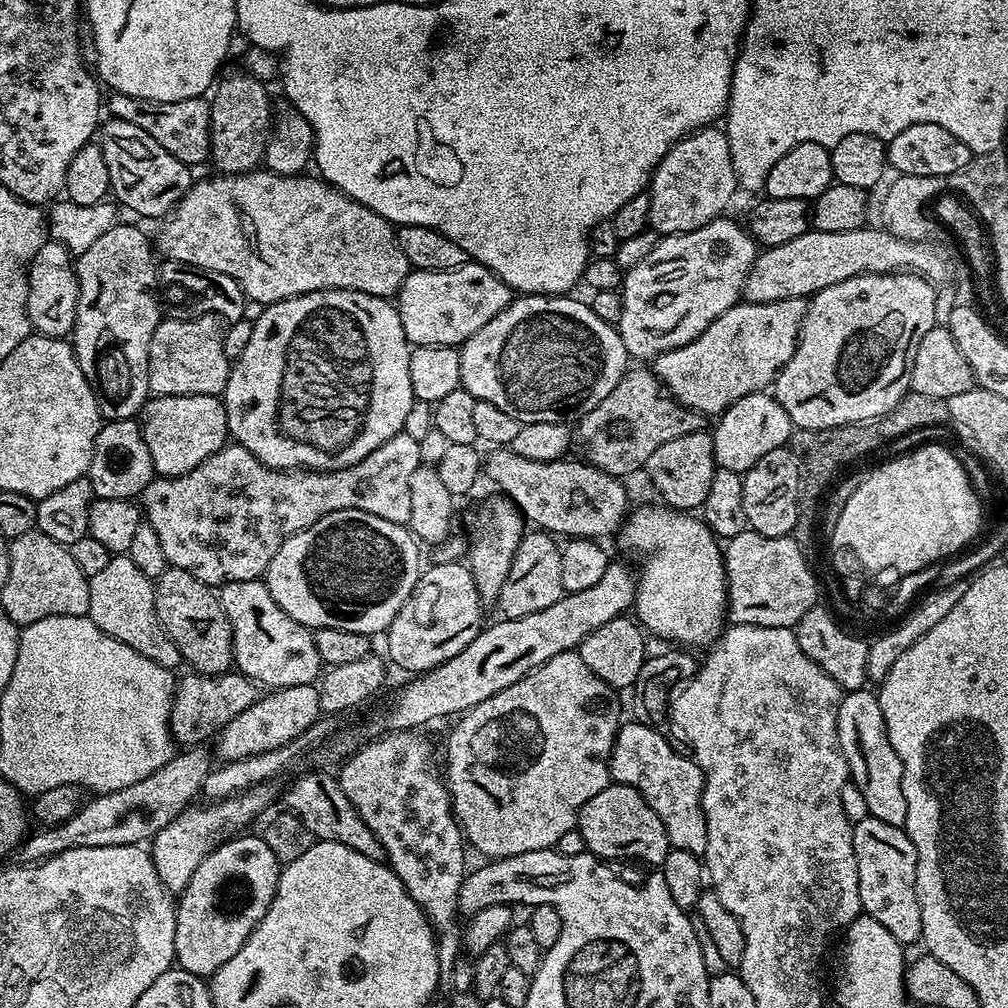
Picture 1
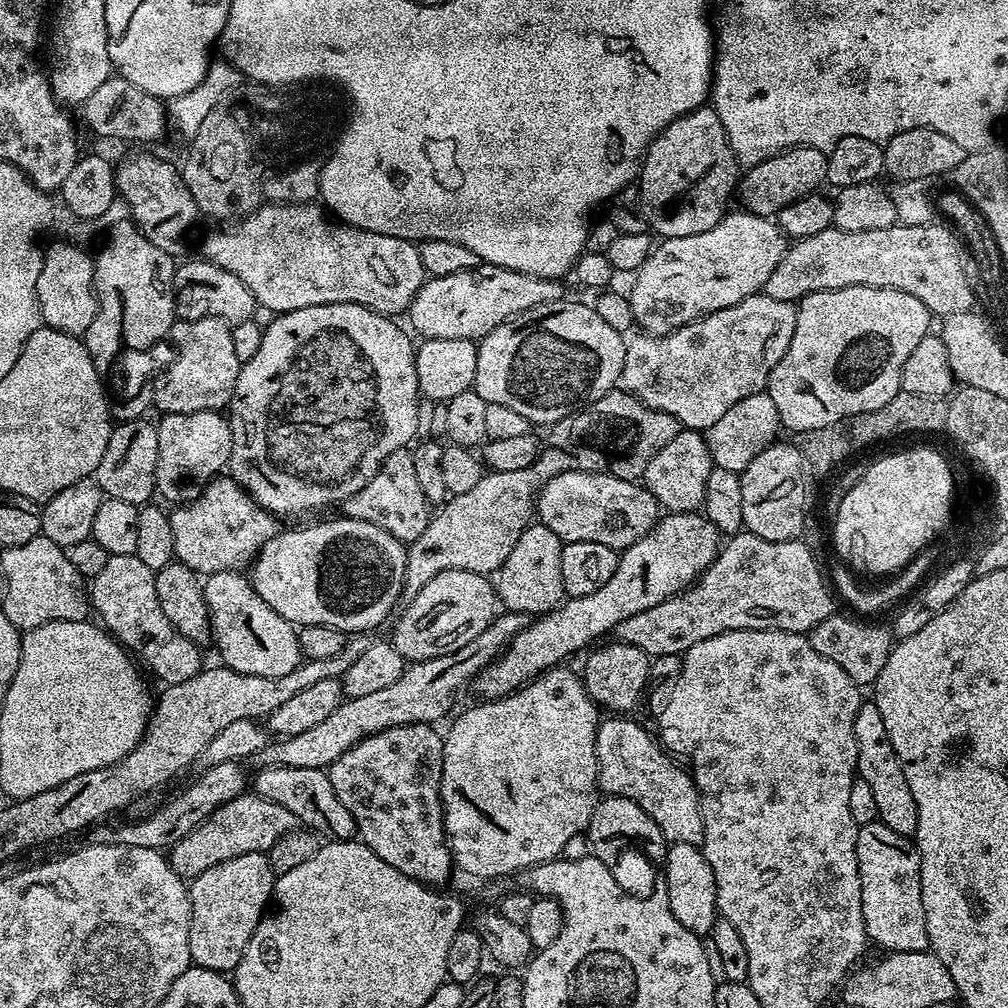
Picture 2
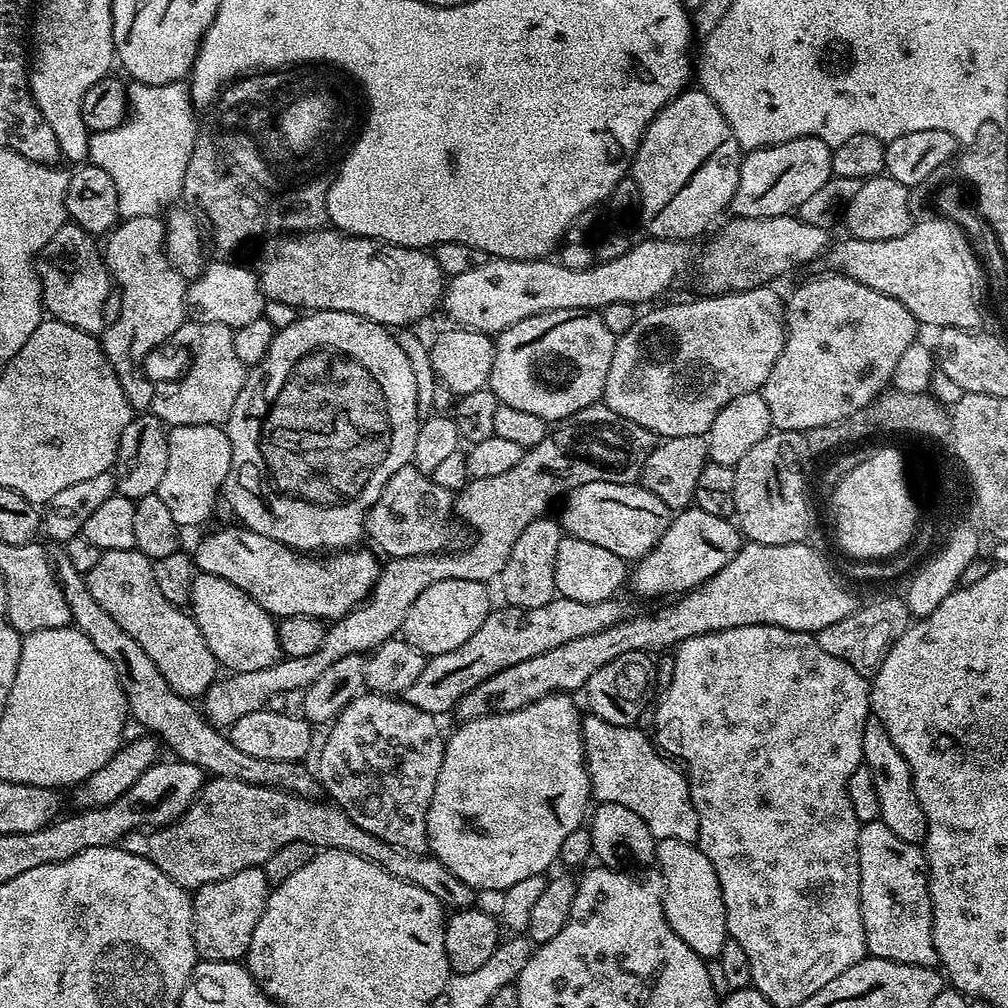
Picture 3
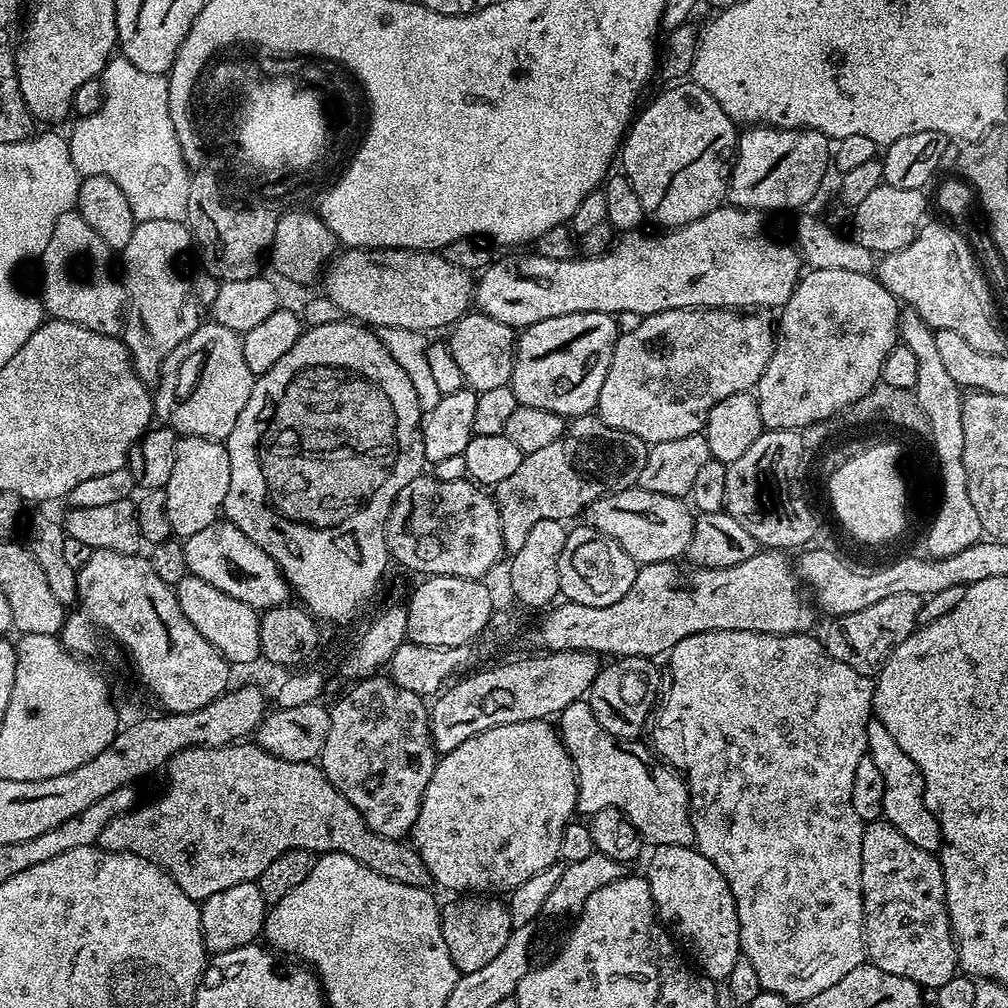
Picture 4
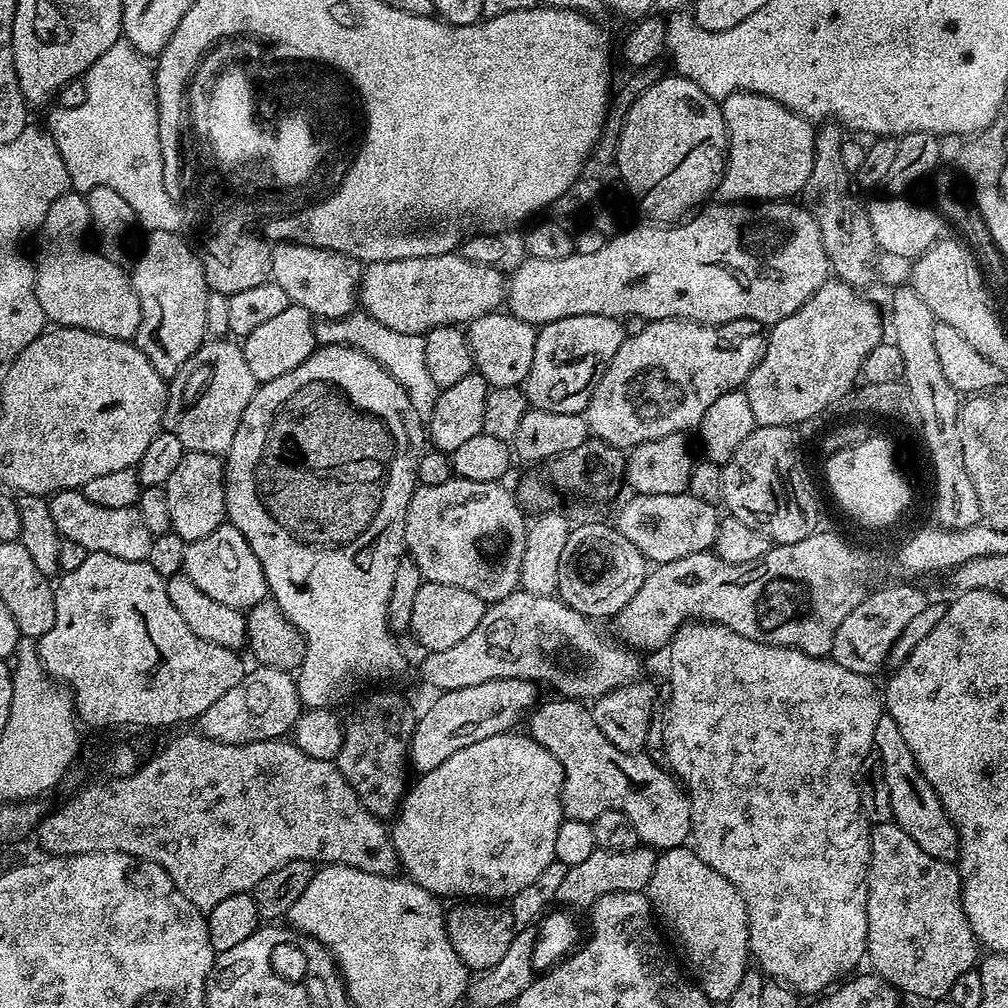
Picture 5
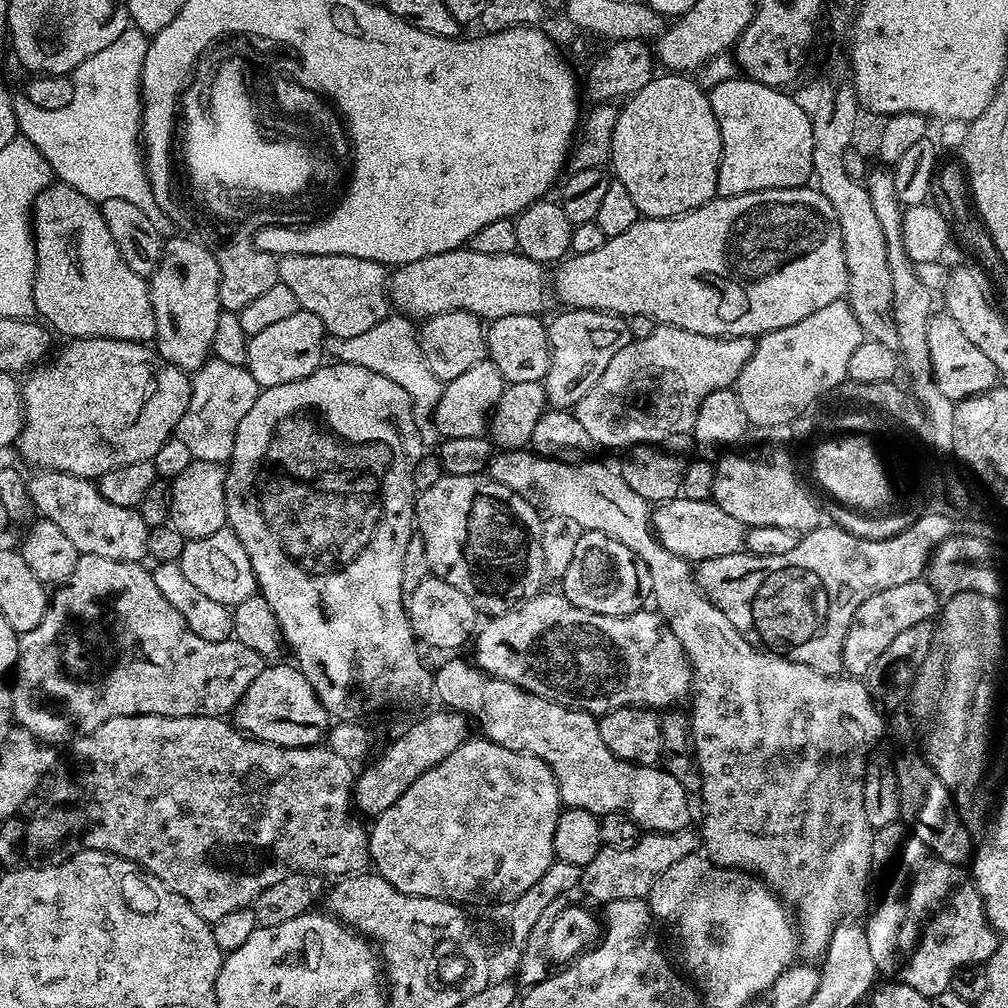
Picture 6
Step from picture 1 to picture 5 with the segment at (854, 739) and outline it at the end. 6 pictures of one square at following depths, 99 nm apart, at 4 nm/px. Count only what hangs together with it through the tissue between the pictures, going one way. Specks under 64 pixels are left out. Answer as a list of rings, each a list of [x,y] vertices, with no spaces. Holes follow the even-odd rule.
[[[887,714],[878,718],[878,726],[874,726],[874,742],[872,743],[875,755],[880,757],[882,770],[886,778],[886,787],[890,789],[890,806],[892,807],[892,820],[930,858],[935,860],[955,861],[960,854],[960,836],[952,824],[952,820],[946,814],[934,786],[926,782],[918,762],[914,762],[914,754],[910,754],[910,746],[906,746],[906,738],[902,738],[902,730],[898,730],[898,722]]]

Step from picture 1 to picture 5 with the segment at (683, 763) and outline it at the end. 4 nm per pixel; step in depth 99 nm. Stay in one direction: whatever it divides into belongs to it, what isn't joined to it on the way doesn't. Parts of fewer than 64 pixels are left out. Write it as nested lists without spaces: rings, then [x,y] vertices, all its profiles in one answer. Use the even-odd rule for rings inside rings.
[[[555,699],[531,709],[526,732],[550,750],[562,766],[564,789],[560,801],[564,803],[565,817],[591,822],[602,810],[622,810],[626,818],[634,822],[641,845],[653,850],[687,845],[692,835],[692,805],[677,777],[667,767],[659,768],[648,754],[618,750],[618,746],[598,730],[587,703]]]

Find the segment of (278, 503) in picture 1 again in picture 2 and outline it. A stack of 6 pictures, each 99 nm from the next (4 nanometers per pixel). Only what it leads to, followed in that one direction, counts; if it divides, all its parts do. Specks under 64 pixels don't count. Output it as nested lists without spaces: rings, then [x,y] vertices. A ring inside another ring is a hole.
[[[399,448],[390,454],[390,458],[384,460],[384,465],[342,505],[343,515],[350,518],[358,518],[362,522],[374,522],[374,526],[382,526],[386,534],[394,534],[394,538],[411,542],[426,530],[430,519],[430,505],[428,499],[422,494],[422,488],[418,486],[418,478],[414,474],[414,462],[412,452],[408,448]],[[228,474],[209,480],[195,500],[173,507],[168,522],[174,534],[175,559],[204,578],[215,572],[247,569],[261,546],[270,542],[278,531],[277,517],[258,506],[258,502],[254,502],[243,486]]]

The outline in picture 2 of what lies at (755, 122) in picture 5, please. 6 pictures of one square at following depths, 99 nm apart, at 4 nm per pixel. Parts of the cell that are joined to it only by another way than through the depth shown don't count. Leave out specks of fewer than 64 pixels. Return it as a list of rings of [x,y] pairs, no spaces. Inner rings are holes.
[[[790,148],[786,152],[779,152],[776,156],[766,158],[762,162],[751,165],[743,173],[738,184],[738,200],[747,211],[755,216],[775,217],[790,202],[798,202],[798,198],[808,196],[817,191],[828,179],[828,158],[817,148]]]

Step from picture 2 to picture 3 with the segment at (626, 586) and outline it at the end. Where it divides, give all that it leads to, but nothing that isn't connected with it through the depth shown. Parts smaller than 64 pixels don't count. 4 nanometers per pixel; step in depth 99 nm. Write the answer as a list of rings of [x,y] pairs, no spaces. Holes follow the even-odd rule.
[[[689,506],[675,513],[658,543],[641,560],[635,561],[636,569],[630,572],[630,588],[632,584],[640,596],[668,596],[664,598],[691,592],[718,574],[738,554],[741,543],[742,533],[731,519]]]

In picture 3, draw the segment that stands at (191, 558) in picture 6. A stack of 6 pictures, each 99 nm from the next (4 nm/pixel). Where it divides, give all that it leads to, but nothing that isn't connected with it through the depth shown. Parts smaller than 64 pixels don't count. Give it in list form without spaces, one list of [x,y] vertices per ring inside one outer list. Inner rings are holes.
[[[243,526],[235,527],[220,528],[217,532],[202,537],[196,544],[194,563],[199,571],[226,578],[226,582],[234,582],[238,590],[246,590],[246,594],[250,594],[250,598],[254,598],[254,602],[258,602],[258,606],[262,606],[274,618],[316,616],[325,622],[341,620],[364,603],[378,572],[378,564],[376,566],[375,558],[368,552],[340,550],[335,554],[321,556],[301,554],[294,548],[286,547],[282,542],[274,542],[274,538],[254,534]]]

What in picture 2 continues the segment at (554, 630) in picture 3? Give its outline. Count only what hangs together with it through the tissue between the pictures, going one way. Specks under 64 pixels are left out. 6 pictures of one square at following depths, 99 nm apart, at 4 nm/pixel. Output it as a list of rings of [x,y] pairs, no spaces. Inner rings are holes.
[[[505,611],[497,615],[490,622],[490,626],[486,626],[486,630],[482,630],[482,634],[474,638],[474,642],[466,642],[462,650],[454,650],[454,654],[442,654],[438,658],[409,663],[398,682],[390,682],[390,686],[365,694],[363,698],[341,699],[334,714],[329,714],[323,722],[318,722],[318,726],[302,730],[302,734],[273,739],[265,748],[250,757],[251,763],[256,763],[257,769],[278,766],[294,766],[298,770],[327,769],[360,740],[387,728],[407,724],[435,725],[435,720],[442,719],[451,710],[456,695],[467,684],[469,687],[475,681],[476,675],[486,665],[491,664],[529,623],[529,617],[520,612]]]

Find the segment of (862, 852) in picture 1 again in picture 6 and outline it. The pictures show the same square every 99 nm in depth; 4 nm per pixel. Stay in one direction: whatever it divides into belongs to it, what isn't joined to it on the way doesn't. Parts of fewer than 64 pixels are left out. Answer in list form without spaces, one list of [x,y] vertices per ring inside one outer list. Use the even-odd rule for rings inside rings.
[[[903,823],[875,829],[872,838],[872,876],[874,896],[872,913],[866,919],[870,954],[881,977],[897,984],[914,986],[918,994],[929,998],[949,991],[961,968],[980,966],[988,961],[1001,944],[984,909],[976,882],[961,865],[938,858]]]

